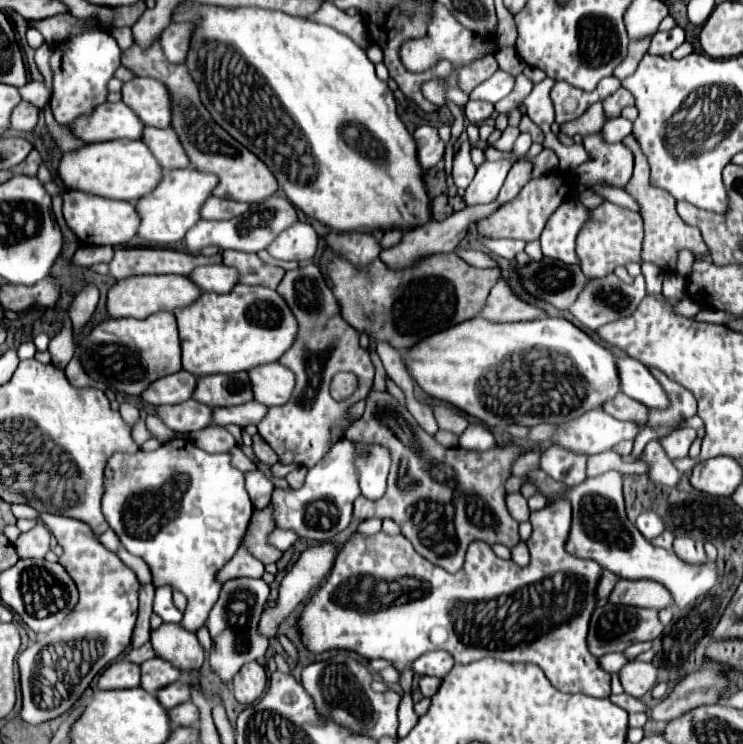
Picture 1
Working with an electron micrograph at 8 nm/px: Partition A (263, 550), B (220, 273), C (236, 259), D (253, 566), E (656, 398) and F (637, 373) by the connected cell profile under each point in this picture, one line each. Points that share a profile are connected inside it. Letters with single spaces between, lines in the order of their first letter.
A
B
C
D
E F

